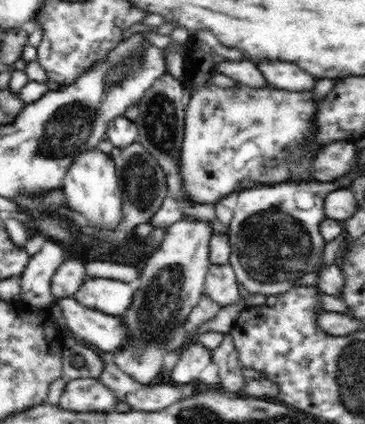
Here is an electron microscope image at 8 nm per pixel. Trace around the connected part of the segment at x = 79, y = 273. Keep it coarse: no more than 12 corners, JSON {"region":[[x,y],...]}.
{"region":[[68,256],[51,283],[54,303],[86,281],[87,261]]}

